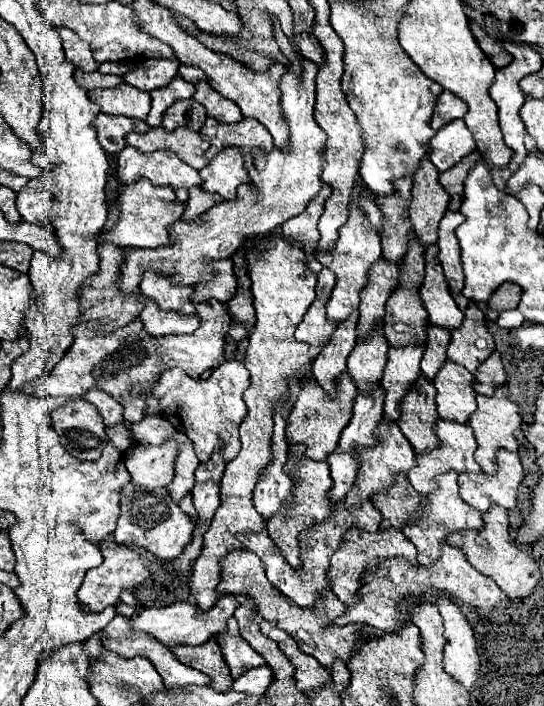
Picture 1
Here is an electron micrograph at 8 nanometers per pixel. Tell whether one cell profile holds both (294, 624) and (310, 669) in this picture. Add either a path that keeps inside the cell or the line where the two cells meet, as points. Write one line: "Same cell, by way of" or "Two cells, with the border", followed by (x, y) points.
Two cells, with the border (260, 619), (273, 622), (284, 632), (288, 632), (296, 640), (302, 652), (314, 656), (320, 664), (327, 668), (327, 671), (331, 671)

